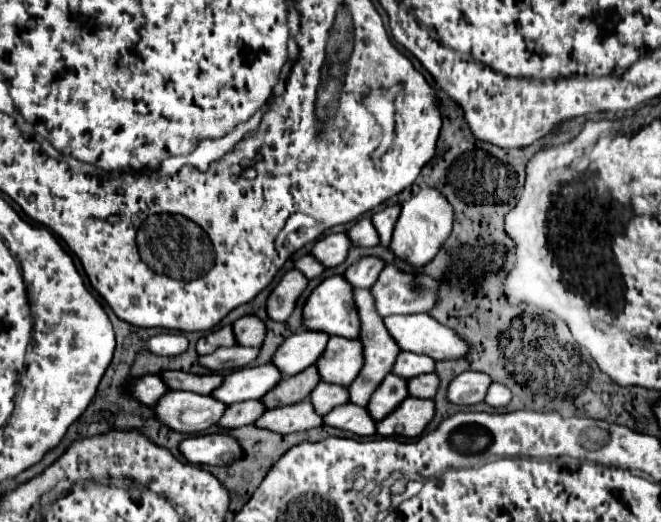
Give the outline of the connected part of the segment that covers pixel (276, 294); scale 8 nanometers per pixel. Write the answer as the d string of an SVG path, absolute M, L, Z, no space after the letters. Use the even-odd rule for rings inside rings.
M298 269L288 271L268 297L268 317L274 321L286 321L306 287L308 279L304 277L304 273L300 273Z

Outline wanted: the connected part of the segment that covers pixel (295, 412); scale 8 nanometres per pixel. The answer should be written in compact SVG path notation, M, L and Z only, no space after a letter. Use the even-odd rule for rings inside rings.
M300 401L294 405L286 405L286 407L276 407L264 413L264 417L260 417L256 421L256 425L260 425L262 429L272 429L276 433L296 433L296 431L308 431L314 427L322 427L324 419L314 411L312 403Z

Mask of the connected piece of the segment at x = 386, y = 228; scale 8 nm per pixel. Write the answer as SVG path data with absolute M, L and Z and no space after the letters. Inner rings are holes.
M396 203L396 205L388 205L382 211L372 215L372 223L374 223L376 231L380 233L380 245L390 245L392 233L394 233L394 225L396 225L398 215L400 215L400 209L402 209L400 203Z

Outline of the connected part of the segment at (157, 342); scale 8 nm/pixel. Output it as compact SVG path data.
M162 333L148 341L148 349L152 353L166 355L166 357L184 353L188 349L188 345L190 345L190 341L182 333Z

